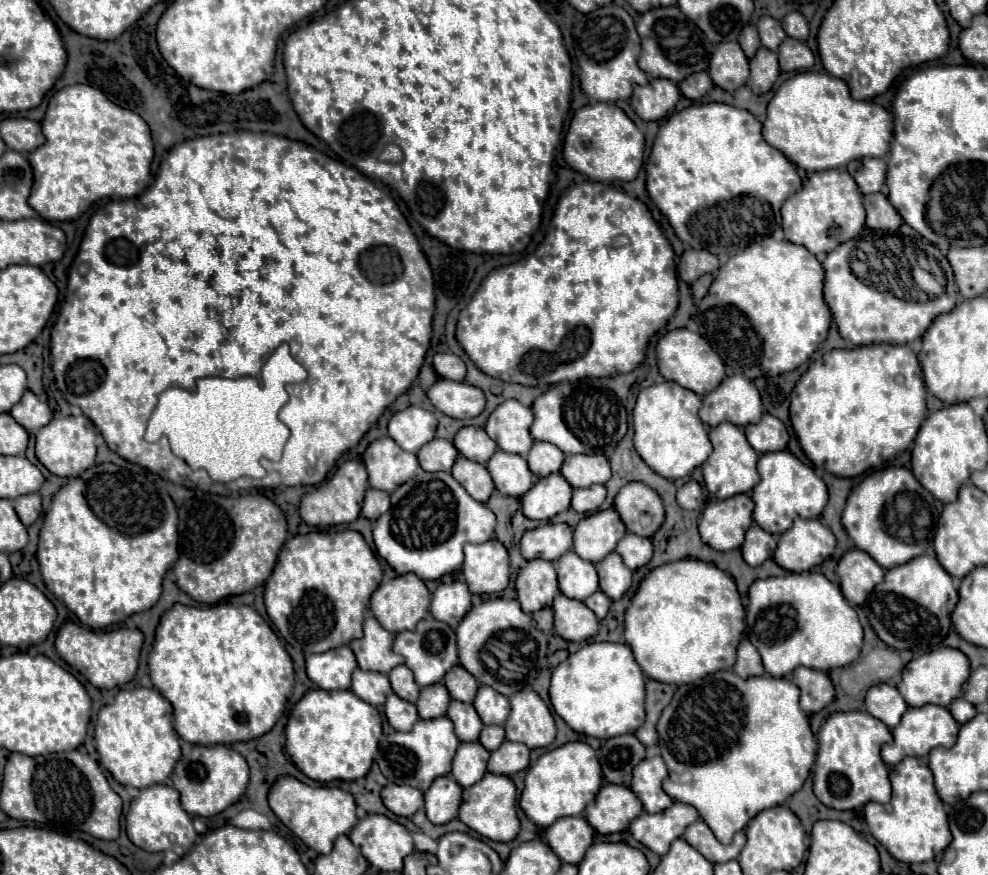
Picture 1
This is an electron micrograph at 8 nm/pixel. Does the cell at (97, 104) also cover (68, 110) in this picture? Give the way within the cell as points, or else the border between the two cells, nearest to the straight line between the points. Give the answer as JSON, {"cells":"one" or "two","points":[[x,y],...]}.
{"cells":"one","points":[[93,96],[75,113]]}

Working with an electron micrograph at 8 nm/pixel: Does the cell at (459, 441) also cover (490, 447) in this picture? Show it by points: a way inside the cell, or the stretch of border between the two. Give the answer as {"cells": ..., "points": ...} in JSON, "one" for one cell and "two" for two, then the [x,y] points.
{"cells":"one","points":[[464,445]]}

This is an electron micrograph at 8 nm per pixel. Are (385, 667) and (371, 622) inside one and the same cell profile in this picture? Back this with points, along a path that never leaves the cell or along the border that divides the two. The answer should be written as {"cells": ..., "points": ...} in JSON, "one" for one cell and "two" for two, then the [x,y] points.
{"cells":"one","points":[[380,667],[370,643]]}

